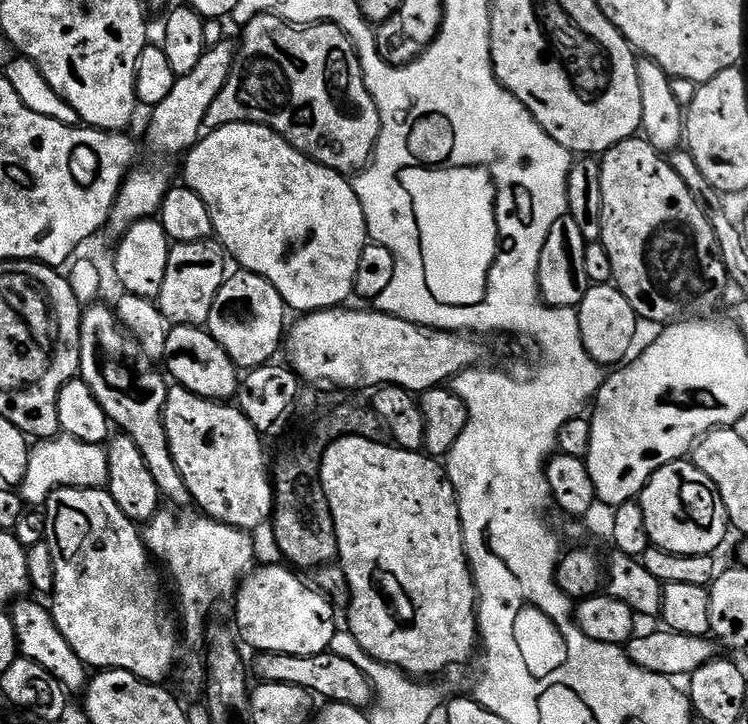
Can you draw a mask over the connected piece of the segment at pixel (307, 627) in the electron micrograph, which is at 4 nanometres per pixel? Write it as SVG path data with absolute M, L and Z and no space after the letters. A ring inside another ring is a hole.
M257 567L240 581L234 593L237 628L235 631L239 639L256 648L257 653L277 652L291 656L317 656L327 652L338 630L337 609L305 581L304 585L291 567L283 567Z

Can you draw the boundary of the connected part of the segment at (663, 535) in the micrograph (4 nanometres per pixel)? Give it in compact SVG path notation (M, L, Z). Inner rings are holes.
M687 459L675 460L658 469L640 493L638 503L642 506L642 514L646 514L649 541L670 554L711 556L730 533L722 498L712 487L710 478Z

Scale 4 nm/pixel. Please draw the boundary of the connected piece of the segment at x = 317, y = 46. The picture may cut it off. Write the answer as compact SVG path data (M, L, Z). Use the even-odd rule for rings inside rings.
M263 12L243 25L232 69L226 86L206 110L204 127L208 132L231 124L261 124L274 130L294 150L341 174L355 174L368 167L380 137L380 115L371 94L366 90L360 59L347 34L333 24L289 24L281 16Z

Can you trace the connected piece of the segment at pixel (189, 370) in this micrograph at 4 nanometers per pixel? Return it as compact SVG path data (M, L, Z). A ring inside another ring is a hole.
M185 324L173 327L162 346L162 352L164 364L168 367L167 375L179 387L217 402L231 401L237 395L241 373L230 354L226 354L226 350L222 350L222 346L218 346L216 339L203 327L191 328Z

